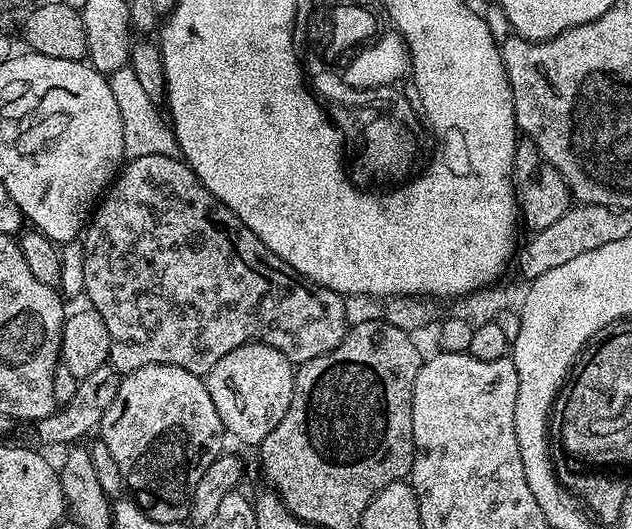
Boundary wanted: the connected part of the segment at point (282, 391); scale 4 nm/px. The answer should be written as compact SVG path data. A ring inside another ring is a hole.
M245 344L224 354L204 377L223 429L242 444L261 445L262 440L280 426L284 414L288 414L295 371L295 365L287 356L267 344Z

